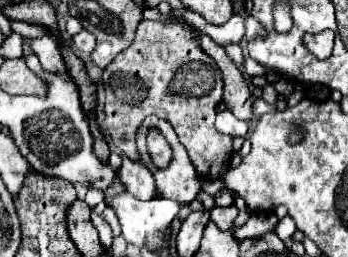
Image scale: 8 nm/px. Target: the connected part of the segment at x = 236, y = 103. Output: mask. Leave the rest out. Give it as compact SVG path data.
M201 36L201 48L217 62L217 66L221 68L223 74L223 82L225 82L225 94L223 94L223 102L225 106L241 120L251 122L253 118L253 98L251 98L251 90L249 84L245 82L243 74L237 70L237 66L233 64L233 60L227 56L225 48L217 46L211 38Z

